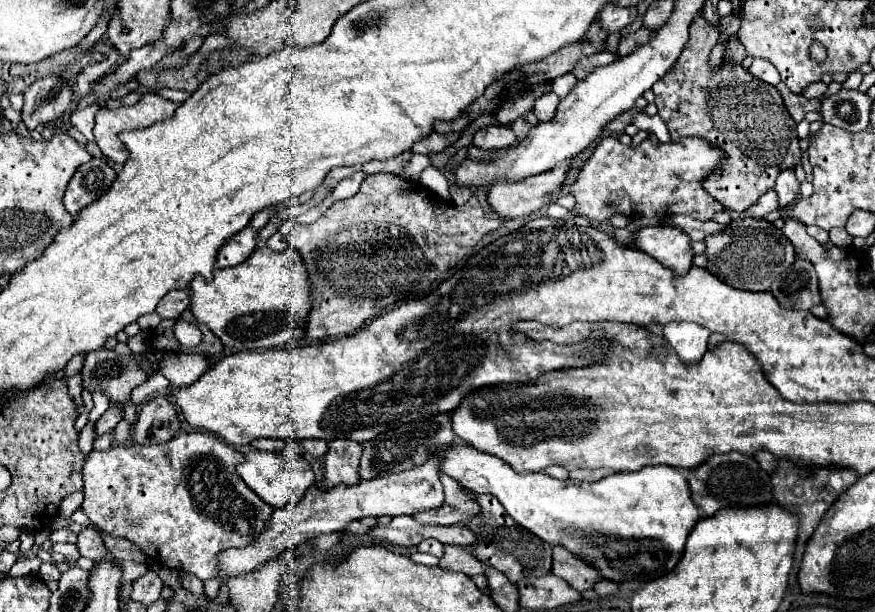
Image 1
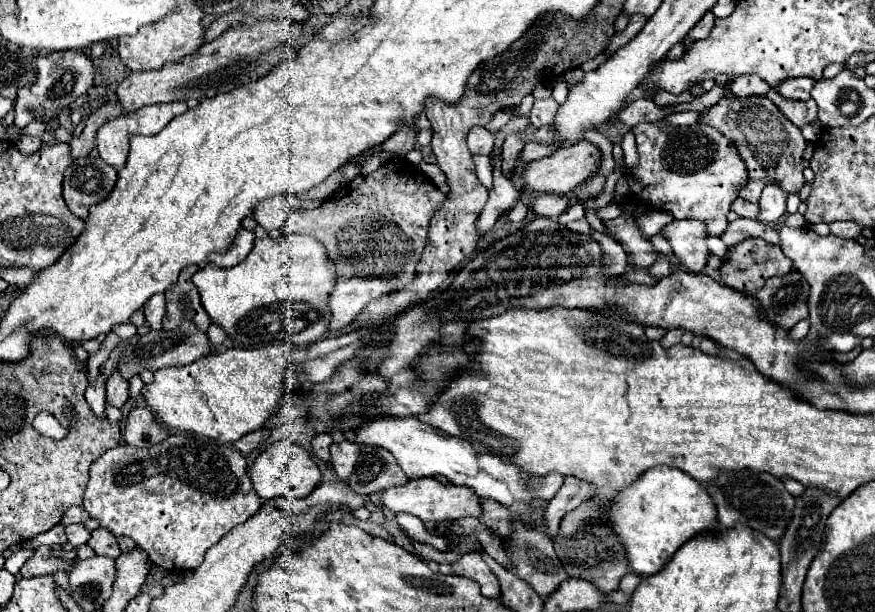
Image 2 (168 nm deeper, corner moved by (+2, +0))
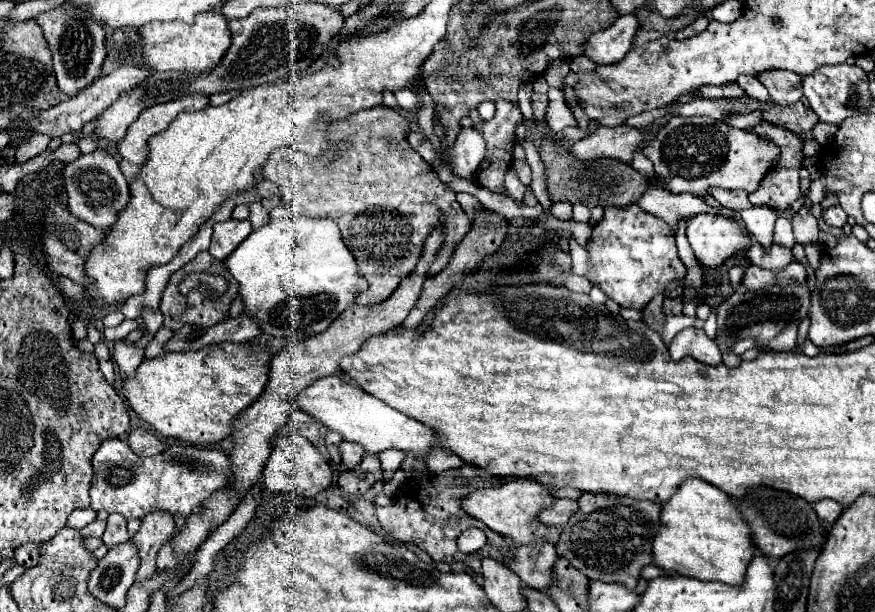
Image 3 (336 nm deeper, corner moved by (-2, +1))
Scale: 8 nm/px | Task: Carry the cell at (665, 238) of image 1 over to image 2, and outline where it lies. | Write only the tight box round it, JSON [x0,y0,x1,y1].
[662,219,710,273]

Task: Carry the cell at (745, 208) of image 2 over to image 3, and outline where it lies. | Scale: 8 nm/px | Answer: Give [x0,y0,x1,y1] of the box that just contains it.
[712,188,752,212]

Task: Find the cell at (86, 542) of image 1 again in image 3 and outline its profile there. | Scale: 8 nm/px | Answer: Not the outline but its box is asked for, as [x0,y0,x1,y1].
[102,514,130,548]

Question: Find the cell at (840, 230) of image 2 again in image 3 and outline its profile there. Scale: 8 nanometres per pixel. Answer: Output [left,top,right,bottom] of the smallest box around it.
[822,206,848,228]

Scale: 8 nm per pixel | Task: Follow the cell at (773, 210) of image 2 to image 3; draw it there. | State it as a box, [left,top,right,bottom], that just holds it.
[740,206,780,246]

